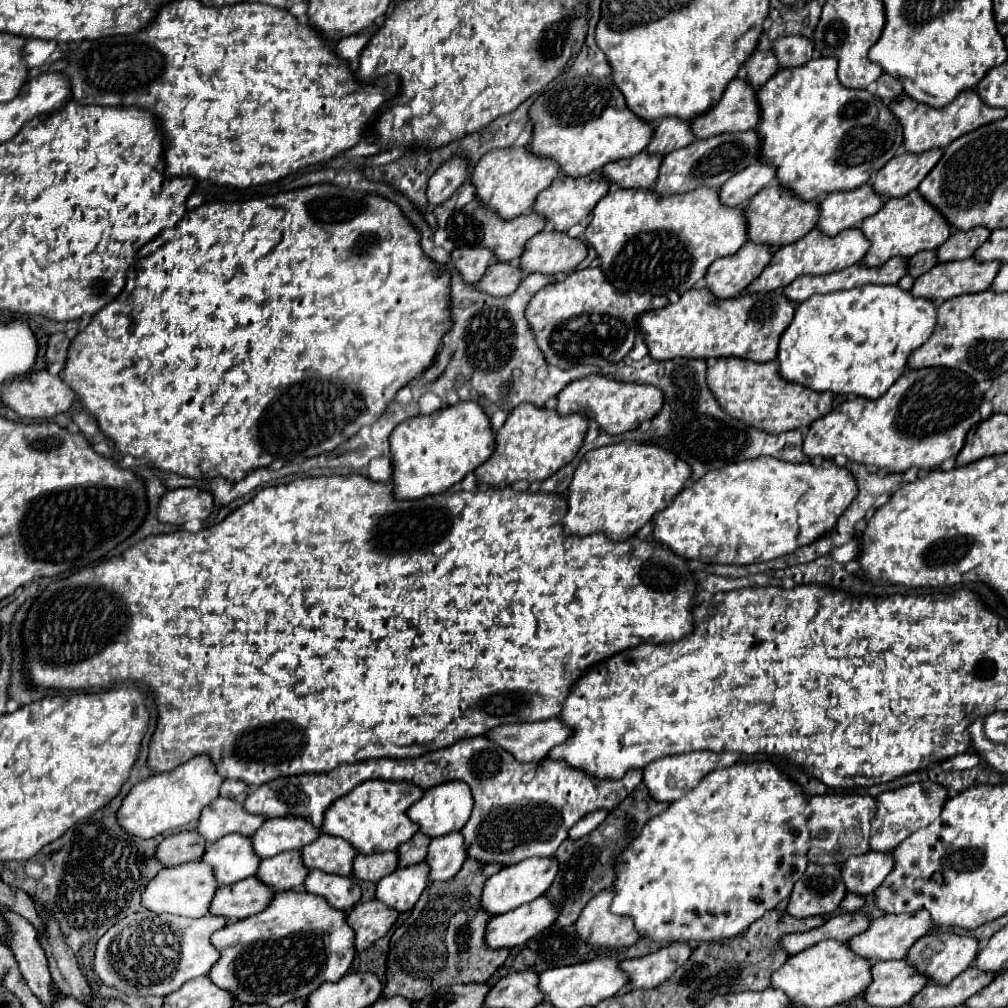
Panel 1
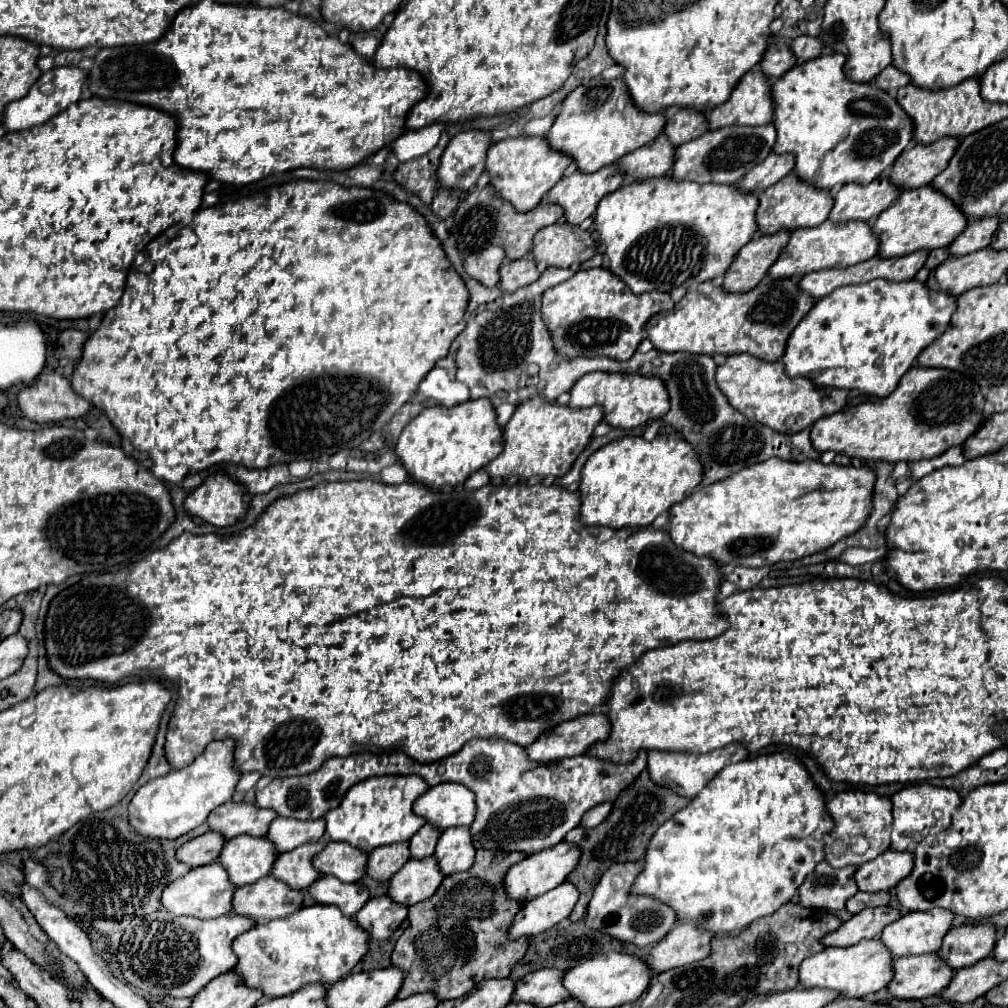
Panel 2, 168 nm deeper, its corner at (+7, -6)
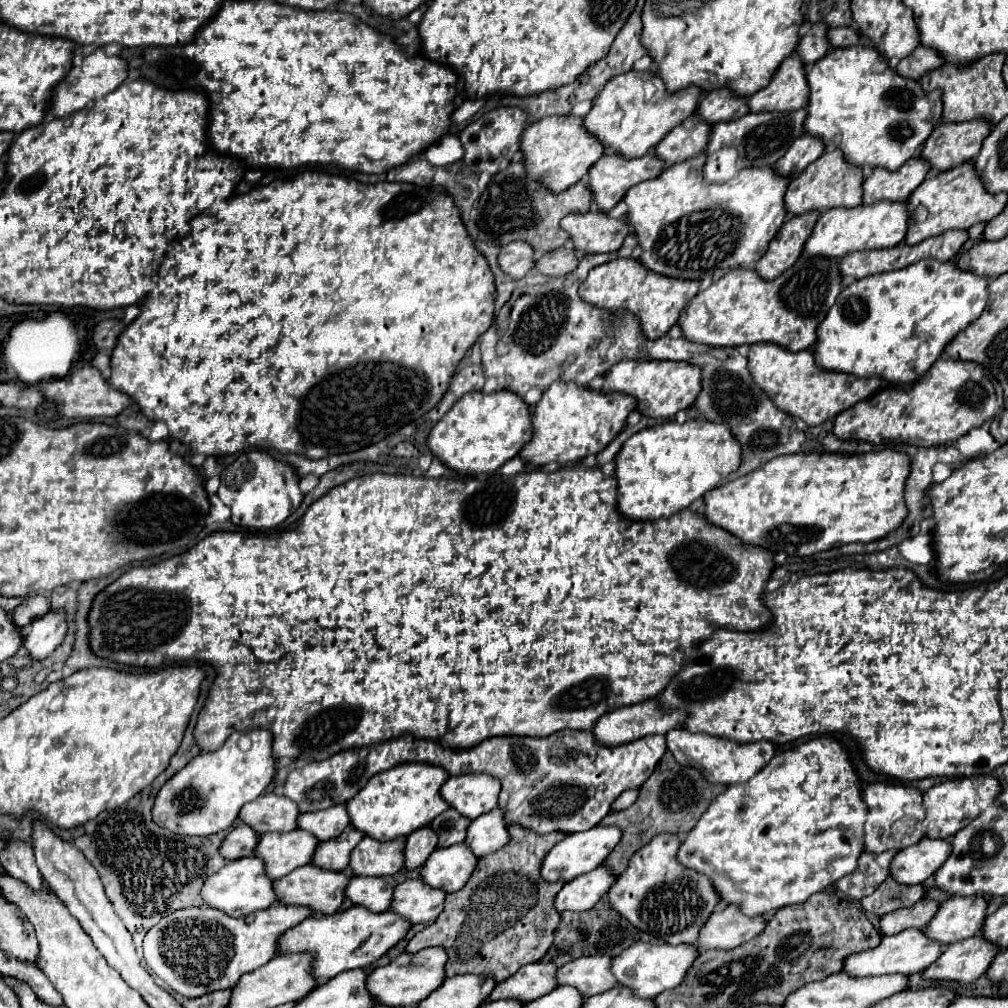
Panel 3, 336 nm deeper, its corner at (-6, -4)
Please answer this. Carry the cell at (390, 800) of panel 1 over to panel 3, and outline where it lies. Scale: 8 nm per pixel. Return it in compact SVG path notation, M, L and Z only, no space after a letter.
M405 762L379 772L355 798L351 798L351 802L347 802L351 824L381 842L409 836L417 828L431 824L435 816L449 808L439 792L447 778L449 772L445 768L425 762Z

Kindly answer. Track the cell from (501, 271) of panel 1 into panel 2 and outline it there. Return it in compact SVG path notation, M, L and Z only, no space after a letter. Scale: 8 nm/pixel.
M520 258L514 262L506 262L500 266L500 282L498 288L502 292L514 292L522 286L532 284L540 276L538 264L532 258Z

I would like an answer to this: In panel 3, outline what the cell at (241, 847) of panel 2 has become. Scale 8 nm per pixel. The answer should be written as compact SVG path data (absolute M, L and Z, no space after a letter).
M307 830L293 832L273 832L261 834L255 848L255 856L265 862L267 876L279 880L313 860L313 854L319 846L319 840Z

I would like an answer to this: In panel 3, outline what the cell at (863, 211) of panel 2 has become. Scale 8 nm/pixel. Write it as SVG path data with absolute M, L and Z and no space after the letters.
M913 156L895 172L875 168L863 184L863 204L873 204L877 200L907 200L925 180L929 168L929 162L921 156Z

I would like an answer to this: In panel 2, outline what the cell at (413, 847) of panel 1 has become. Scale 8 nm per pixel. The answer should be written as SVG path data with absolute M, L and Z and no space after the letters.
M430 824L422 826L422 828L410 838L410 858L422 860L422 858L432 856L432 854L434 854L434 844L436 844L438 836L440 836L440 832L438 832L434 826L430 826Z

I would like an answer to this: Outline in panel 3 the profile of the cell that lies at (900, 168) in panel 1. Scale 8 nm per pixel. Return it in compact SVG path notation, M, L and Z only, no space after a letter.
M985 118L973 122L941 122L927 138L921 156L929 160L933 170L949 170L975 158L989 132L991 124Z

